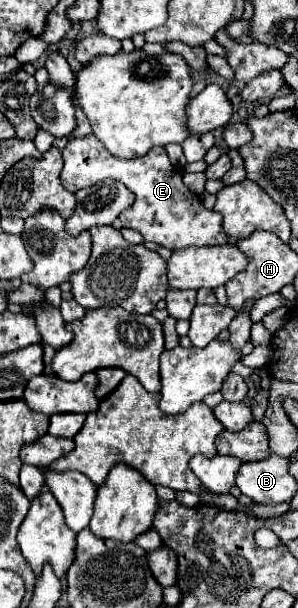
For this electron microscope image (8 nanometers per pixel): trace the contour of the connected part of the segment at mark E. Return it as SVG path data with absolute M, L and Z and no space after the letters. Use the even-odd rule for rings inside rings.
M87 135L83 139L71 139L63 149L63 159L65 165L61 171L61 183L71 193L91 187L105 177L117 179L131 187L135 193L135 203L122 211L119 219L123 227L139 231L145 241L159 243L167 249L227 245L229 237L223 231L223 217L213 209L205 209L201 199L187 189L183 183L183 173L171 165L165 147L153 147L145 157L125 161L107 153L95 135Z

